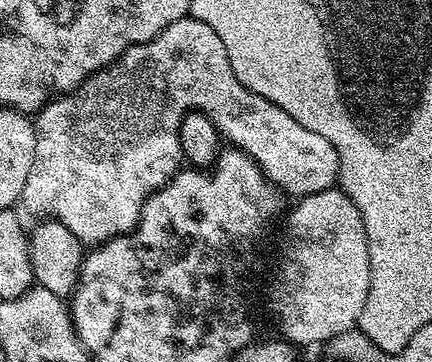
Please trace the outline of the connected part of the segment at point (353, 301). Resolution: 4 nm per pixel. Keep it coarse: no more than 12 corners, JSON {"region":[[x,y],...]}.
{"region":[[337,186],[284,216],[270,312],[325,345],[368,296],[364,218]]}

